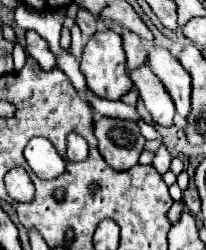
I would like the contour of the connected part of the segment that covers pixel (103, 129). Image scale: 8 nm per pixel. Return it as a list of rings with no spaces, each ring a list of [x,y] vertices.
[[[100,117],[94,121],[94,133],[98,151],[112,169],[126,171],[138,163],[146,139],[134,121]]]

